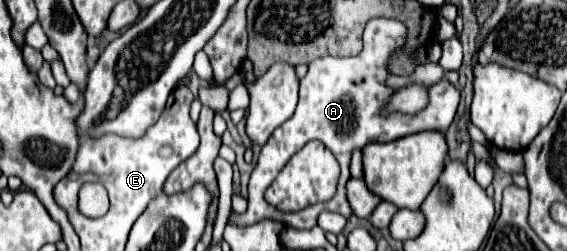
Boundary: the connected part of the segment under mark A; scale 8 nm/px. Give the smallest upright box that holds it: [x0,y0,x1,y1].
[230,18,460,230]

